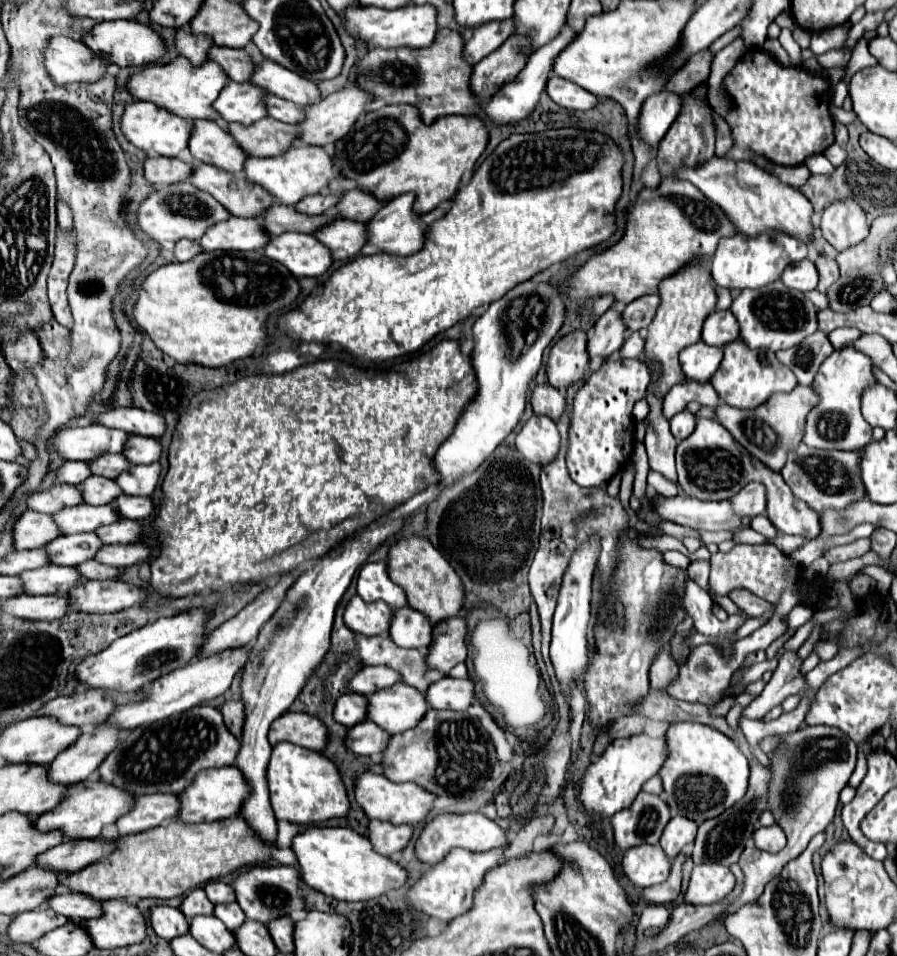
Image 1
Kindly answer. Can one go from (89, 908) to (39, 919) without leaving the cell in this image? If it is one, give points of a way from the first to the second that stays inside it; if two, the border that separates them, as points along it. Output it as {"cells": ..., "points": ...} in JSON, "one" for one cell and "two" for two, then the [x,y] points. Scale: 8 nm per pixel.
{"cells":"two","points":[[42,908],[50,909],[53,913],[66,917],[69,921]]}

